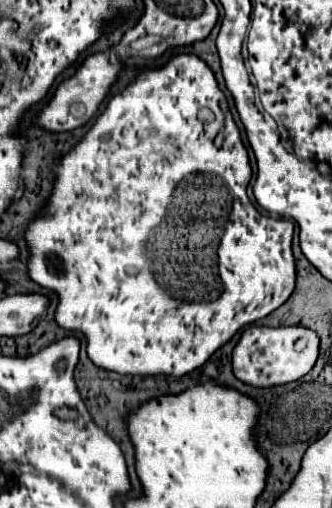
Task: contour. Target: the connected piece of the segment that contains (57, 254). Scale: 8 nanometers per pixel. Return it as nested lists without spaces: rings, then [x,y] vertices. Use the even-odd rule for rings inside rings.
[[[176,54],[162,66],[138,74],[134,82],[120,88],[106,104],[104,112],[96,118],[86,136],[66,154],[62,154],[56,166],[56,182],[48,204],[36,214],[36,218],[26,226],[24,240],[28,246],[28,276],[32,282],[46,290],[56,292],[58,306],[54,320],[60,328],[70,332],[82,332],[86,338],[88,358],[110,372],[122,376],[184,376],[200,368],[220,346],[224,346],[238,330],[268,316],[280,308],[296,288],[296,260],[292,254],[292,234],[294,224],[286,218],[270,218],[260,214],[248,194],[246,186],[252,178],[252,168],[248,152],[240,140],[238,130],[230,124],[226,128],[226,114],[220,104],[226,96],[218,88],[214,72],[210,66],[194,54]],[[208,108],[214,114],[212,122],[202,122],[198,112]]]

